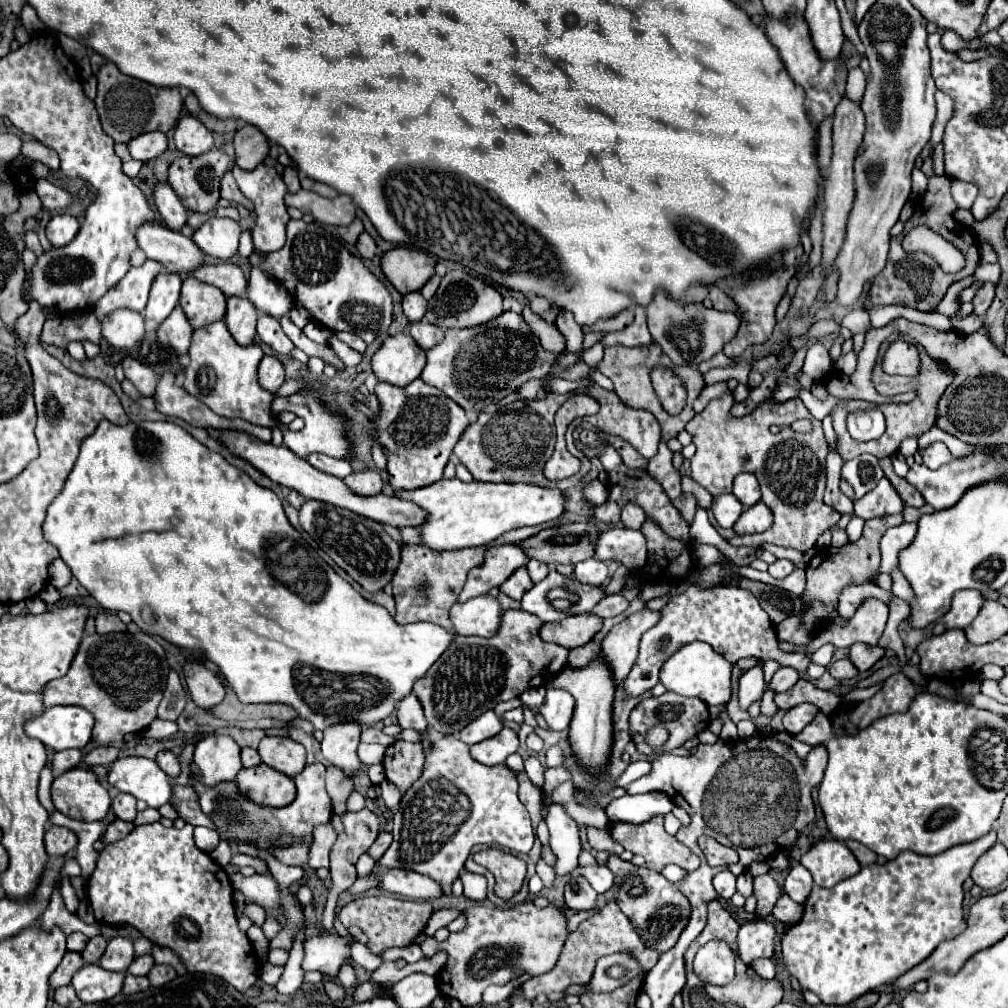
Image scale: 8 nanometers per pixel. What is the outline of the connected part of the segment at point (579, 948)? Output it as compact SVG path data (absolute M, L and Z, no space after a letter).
M612 901L608 903L604 909L600 909L598 913L594 913L594 917L582 921L578 925L576 931L570 933L564 949L562 949L562 955L556 963L556 967L550 971L550 973L544 973L544 975L538 975L538 977L532 977L528 979L526 983L522 983L520 987L520 995L528 1001L534 1001L540 993L544 993L548 997L548 1001L556 1001L556 997L562 997L564 995L564 989L572 983L588 983L592 973L594 973L594 967L596 967L596 961L602 957L602 955L610 955L610 953L618 953L618 951L632 951L638 961L642 963L642 967L646 971L650 971L650 967L654 967L654 963L658 961L660 953L654 951L654 949L648 949L638 933L634 931L632 923L628 921L628 917L620 911L620 907Z

